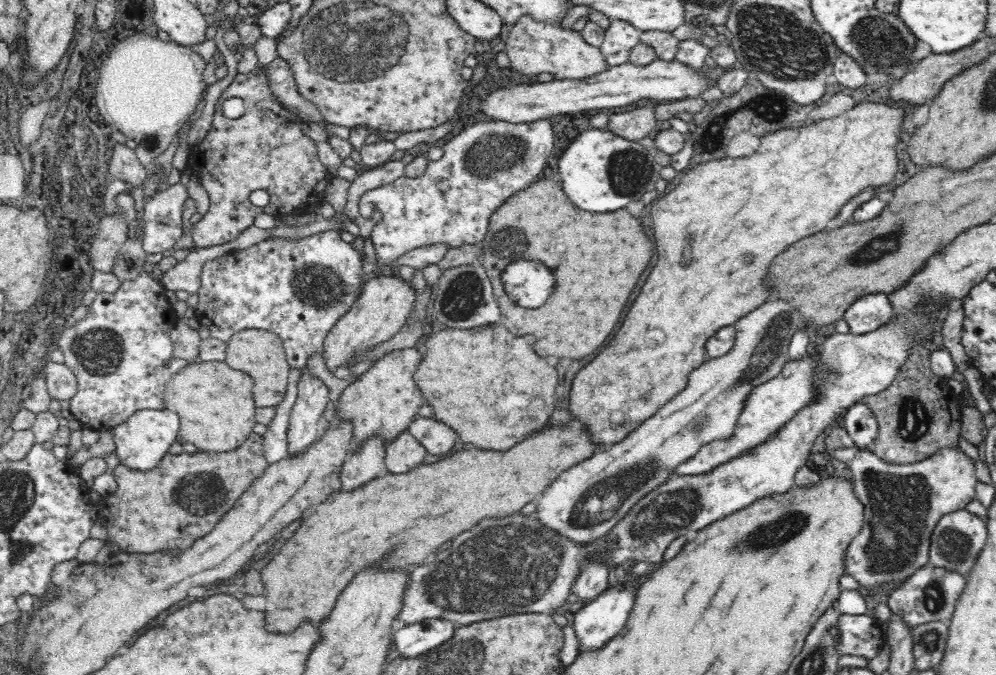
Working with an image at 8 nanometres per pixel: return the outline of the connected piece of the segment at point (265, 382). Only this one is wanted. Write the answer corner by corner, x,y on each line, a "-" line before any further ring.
247,328
227,340
225,361
228,366
247,372
254,380
253,399
257,407
276,407
285,398
289,382
289,364
283,340
272,331

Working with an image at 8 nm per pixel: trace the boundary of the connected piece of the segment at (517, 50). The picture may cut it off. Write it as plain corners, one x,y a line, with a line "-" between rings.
523,14
506,29
503,49
510,59
511,68
524,73
529,78
528,84
536,84
532,81
534,73
550,72
554,80
568,78
582,80
582,78
594,76
597,72
602,72
608,67
601,50
588,44
582,33
576,32
574,28
564,28
560,19
539,21
532,14

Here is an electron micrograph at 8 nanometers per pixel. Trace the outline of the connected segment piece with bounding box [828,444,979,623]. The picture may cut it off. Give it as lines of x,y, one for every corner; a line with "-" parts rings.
855,444
847,447
831,448
828,456
838,462
848,464
852,470
851,487
856,500
863,506
864,524
860,534
846,548
845,574
854,578
868,590
874,599
874,616
879,623
887,623
890,608
887,605
891,585
899,587
918,568
929,563
929,544
932,529
937,520
947,512
964,509
965,504
975,497
975,486
979,481
976,476
976,461
966,456
960,446
944,445
926,460
916,464
884,464
872,448
863,449

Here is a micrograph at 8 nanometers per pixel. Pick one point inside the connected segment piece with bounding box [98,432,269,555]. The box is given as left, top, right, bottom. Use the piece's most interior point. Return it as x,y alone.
181,500

